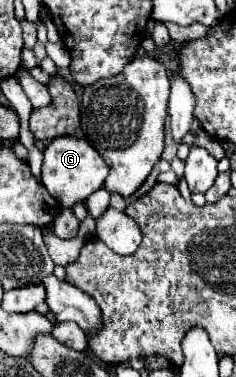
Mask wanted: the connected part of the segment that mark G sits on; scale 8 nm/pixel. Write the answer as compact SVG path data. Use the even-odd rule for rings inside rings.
M72 135L52 139L44 149L44 163L42 163L42 183L50 191L54 199L62 207L72 207L78 201L84 201L94 191L98 191L108 177L108 165L98 155L98 151L86 141Z

